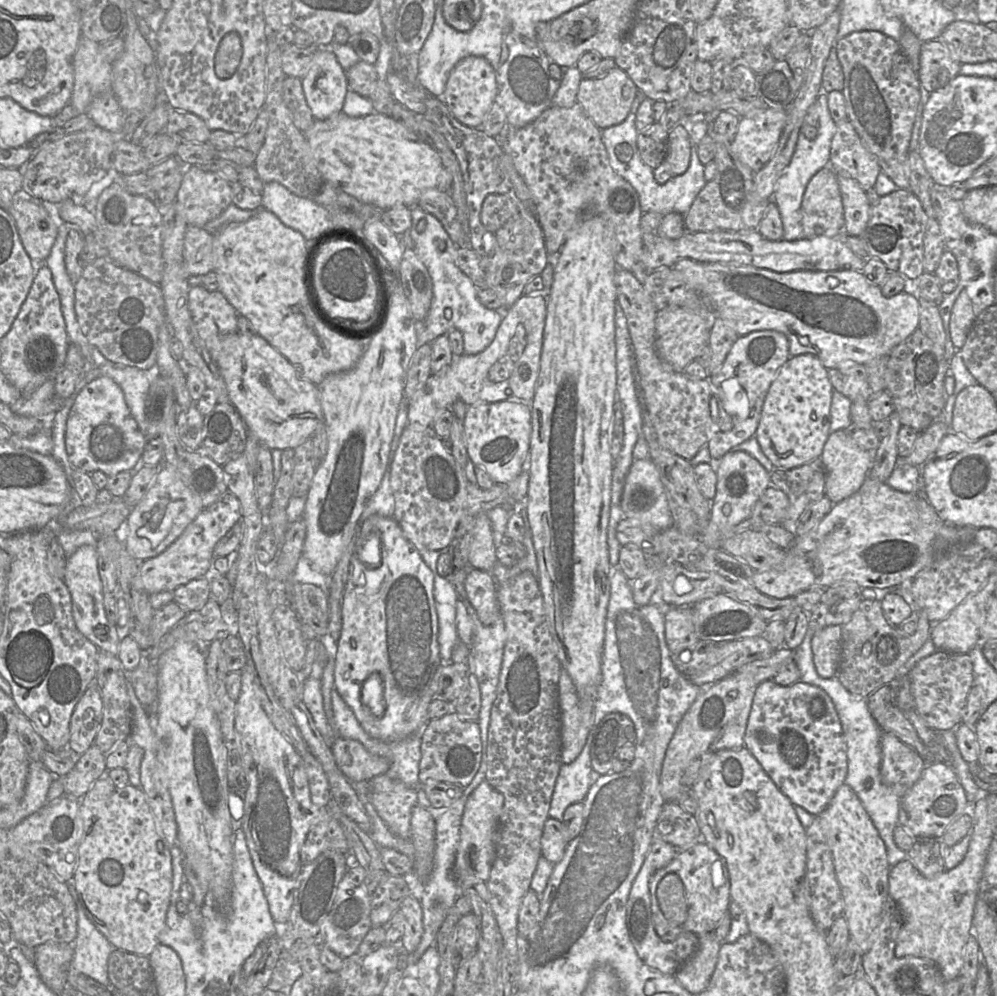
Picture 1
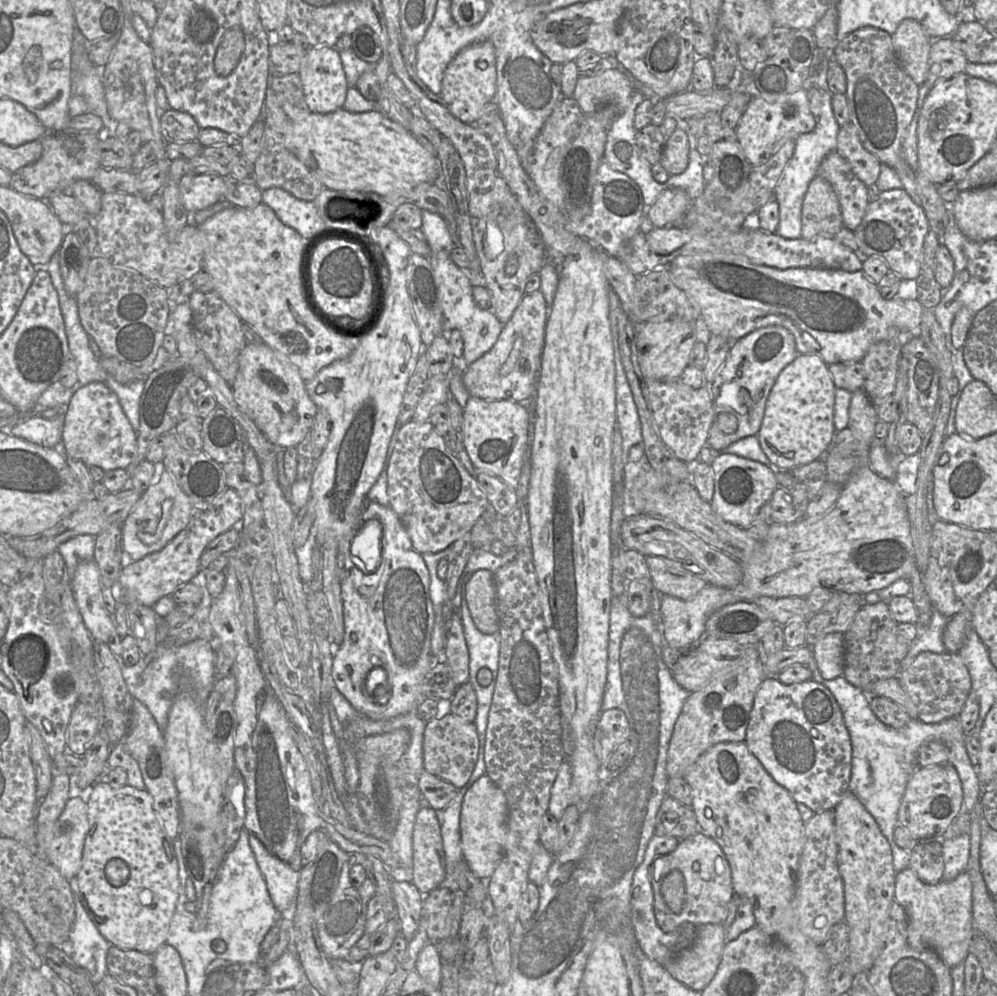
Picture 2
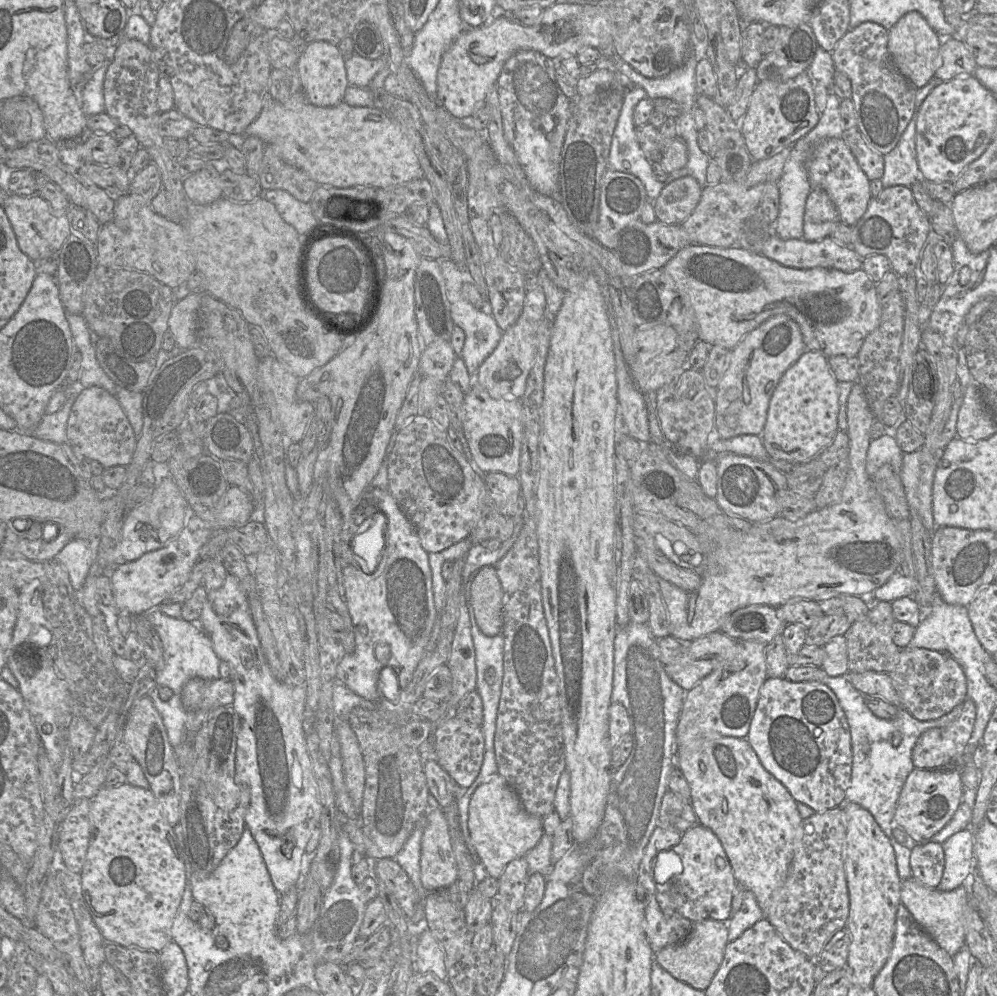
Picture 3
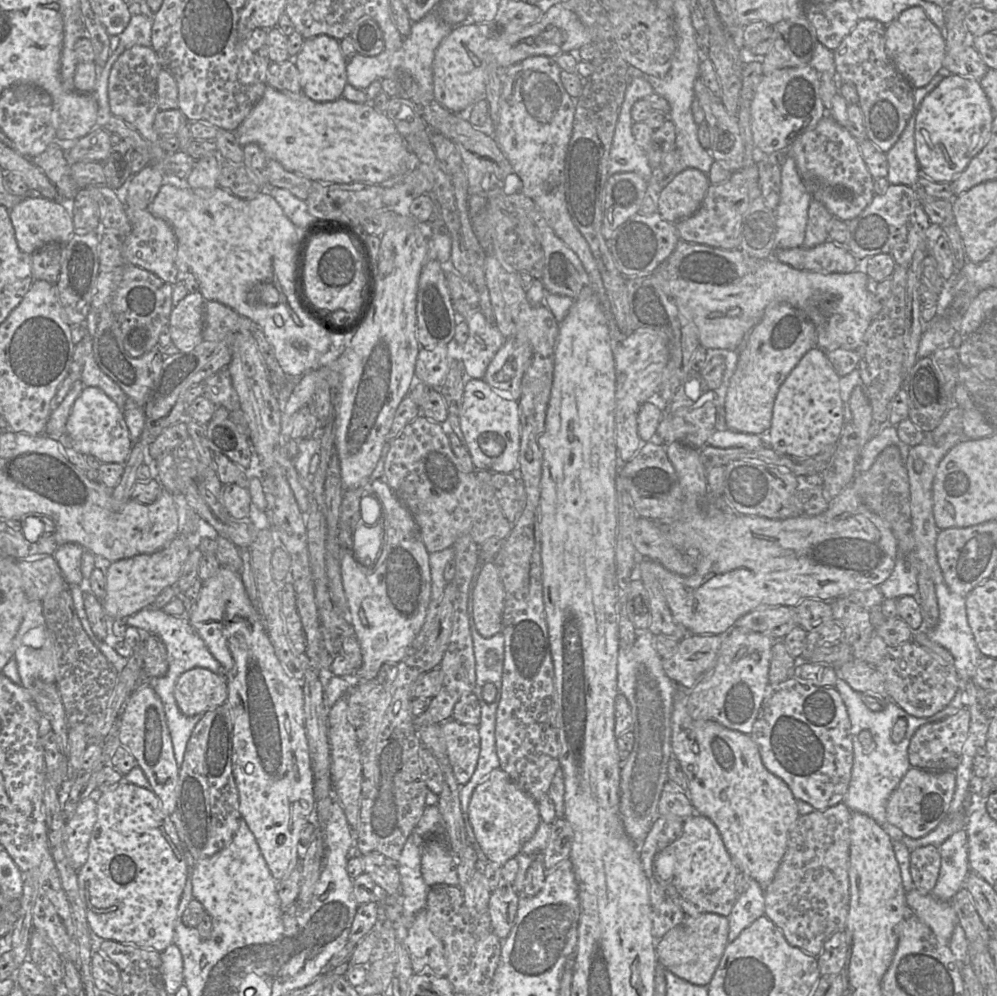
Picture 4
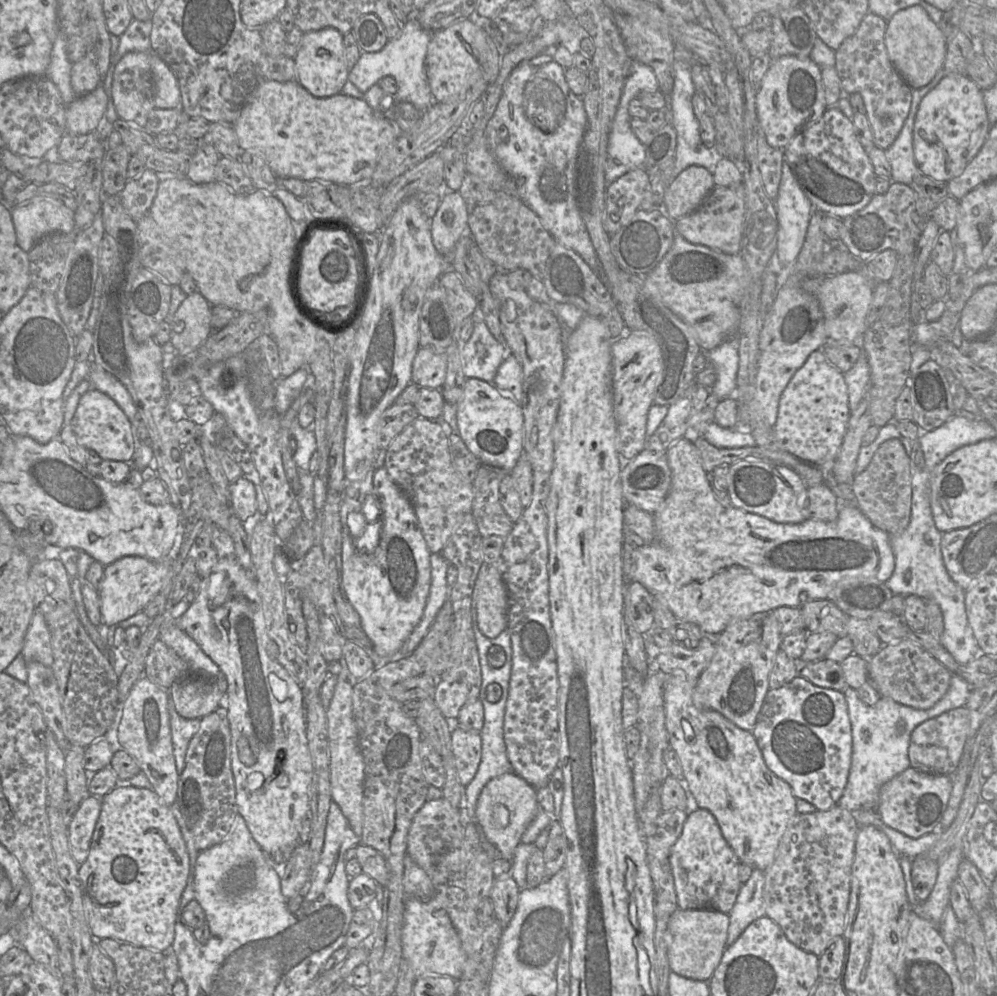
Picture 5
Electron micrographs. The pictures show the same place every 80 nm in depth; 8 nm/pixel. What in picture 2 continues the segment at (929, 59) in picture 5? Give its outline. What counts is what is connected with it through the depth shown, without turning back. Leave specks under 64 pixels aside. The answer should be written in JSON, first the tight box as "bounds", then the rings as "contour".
{"bounds":[891,19,936,85],"contour":[[[904,19],[897,30],[891,35],[896,57],[903,70],[917,85],[923,85],[929,72],[929,54],[931,44],[936,39],[931,39],[919,22],[913,19]]]}

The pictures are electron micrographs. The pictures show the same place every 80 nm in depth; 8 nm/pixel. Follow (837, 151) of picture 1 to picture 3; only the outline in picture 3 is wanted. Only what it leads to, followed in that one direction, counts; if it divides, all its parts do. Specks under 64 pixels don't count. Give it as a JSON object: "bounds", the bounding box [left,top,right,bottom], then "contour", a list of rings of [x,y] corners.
{"bounds":[841,129,884,180],"contour":[[[846,129],[841,138],[849,146],[868,179],[881,180],[884,174],[884,156],[867,144],[859,129]]]}

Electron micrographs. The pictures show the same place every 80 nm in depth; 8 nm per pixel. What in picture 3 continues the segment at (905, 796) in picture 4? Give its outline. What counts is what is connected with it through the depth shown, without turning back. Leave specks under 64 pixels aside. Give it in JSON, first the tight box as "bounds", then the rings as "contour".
{"bounds":[894,768,963,842],"contour":[[[914,768],[898,798],[894,822],[915,842],[929,841],[953,817],[962,802],[963,788],[958,769],[923,770]]]}

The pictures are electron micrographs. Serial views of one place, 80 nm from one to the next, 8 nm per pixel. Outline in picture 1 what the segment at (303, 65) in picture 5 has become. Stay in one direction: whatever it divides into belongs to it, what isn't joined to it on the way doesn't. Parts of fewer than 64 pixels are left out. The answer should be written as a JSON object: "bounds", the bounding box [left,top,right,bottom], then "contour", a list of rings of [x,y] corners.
{"bounds":[301,48,349,120],"contour":[[[317,48],[301,80],[314,119],[324,120],[342,111],[349,89],[346,71],[329,48]]]}

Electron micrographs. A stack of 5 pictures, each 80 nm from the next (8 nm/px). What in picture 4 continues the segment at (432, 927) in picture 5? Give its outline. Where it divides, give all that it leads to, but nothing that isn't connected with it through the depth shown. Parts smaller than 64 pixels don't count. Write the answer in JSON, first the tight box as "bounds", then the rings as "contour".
{"bounds":[405,910,448,977],"contour":[[[422,910],[408,929],[405,940],[414,974],[446,977],[448,964],[443,943],[429,927],[427,914]]]}

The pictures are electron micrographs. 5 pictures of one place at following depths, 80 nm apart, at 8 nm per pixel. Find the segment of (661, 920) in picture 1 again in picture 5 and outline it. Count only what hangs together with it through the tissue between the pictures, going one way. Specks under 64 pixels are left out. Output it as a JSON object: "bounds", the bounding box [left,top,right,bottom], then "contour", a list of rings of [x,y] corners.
{"bounds":[669,808,742,914],"contour":[[[697,808],[687,813],[682,832],[671,848],[669,861],[678,908],[710,909],[727,914],[731,911],[742,885],[738,873],[740,860],[709,811]]]}

